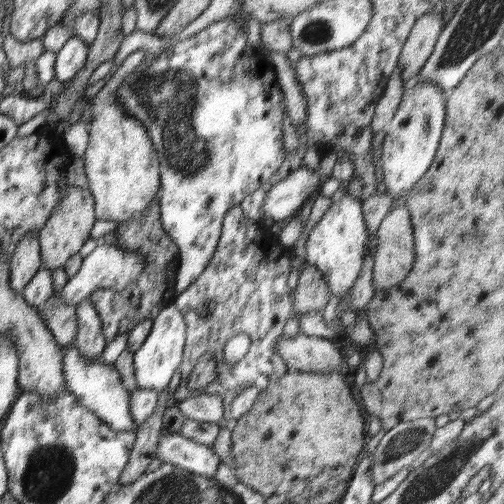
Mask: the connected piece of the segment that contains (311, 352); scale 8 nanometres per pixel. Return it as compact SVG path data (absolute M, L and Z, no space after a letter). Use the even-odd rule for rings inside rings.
M299 332L292 339L285 339L281 334L277 340L277 351L282 355L288 368L304 372L323 372L324 374L337 369L345 369L344 366L341 366L343 358L342 354L339 353L339 348L336 347L335 343L322 337L308 336Z

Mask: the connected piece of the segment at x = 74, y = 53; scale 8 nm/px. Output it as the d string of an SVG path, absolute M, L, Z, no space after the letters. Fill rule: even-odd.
M72 37L56 53L55 78L60 82L70 81L84 66L89 53L89 44L78 37Z

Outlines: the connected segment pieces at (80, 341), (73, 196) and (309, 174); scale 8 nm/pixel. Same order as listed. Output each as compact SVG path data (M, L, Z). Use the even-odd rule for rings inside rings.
M87 298L79 302L77 310L77 327L75 345L83 358L102 359L101 354L106 346L102 323L95 306Z
M68 184L64 195L48 222L39 232L42 266L51 271L62 268L72 256L79 253L86 240L90 238L90 230L97 220L94 212L94 199L90 190L82 190Z
M329 152L320 161L318 172L314 172L302 164L302 168L274 184L263 204L264 218L279 221L299 213L312 193L318 191L320 187L318 179L324 175L331 175L336 161L335 153Z

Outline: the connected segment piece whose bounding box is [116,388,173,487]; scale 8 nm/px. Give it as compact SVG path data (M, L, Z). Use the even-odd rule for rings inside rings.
M169 388L160 391L154 412L139 423L130 458L116 485L126 486L144 474L148 464L157 456L157 446L163 431L163 414L173 404Z

